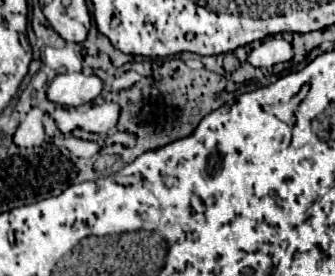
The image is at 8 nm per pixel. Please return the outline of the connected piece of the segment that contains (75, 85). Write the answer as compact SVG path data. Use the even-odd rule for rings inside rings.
M80 72L58 74L46 88L46 98L62 106L78 106L80 92L102 92L102 82L98 76L84 76Z

